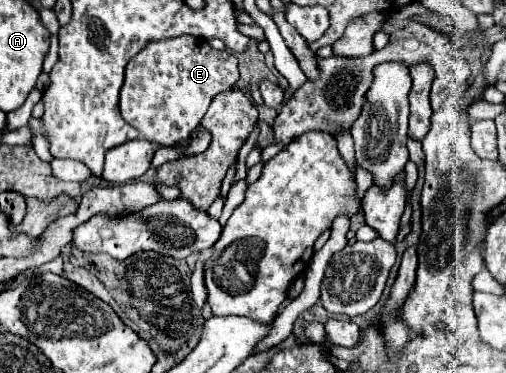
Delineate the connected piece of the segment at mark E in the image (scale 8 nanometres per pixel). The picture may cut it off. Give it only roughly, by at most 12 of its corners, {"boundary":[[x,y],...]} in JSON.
{"boundary":[[192,35],[126,65],[120,113],[174,147],[238,81]]}

